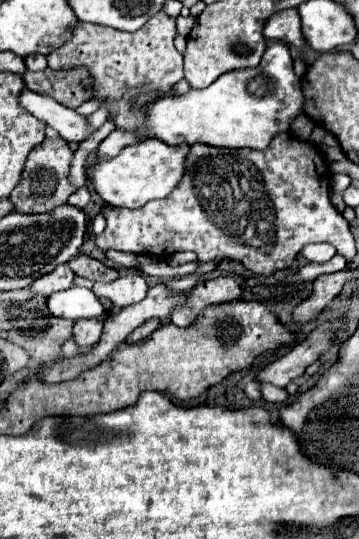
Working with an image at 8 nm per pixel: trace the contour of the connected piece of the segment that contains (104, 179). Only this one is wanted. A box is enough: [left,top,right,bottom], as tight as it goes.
[89,139,189,209]

